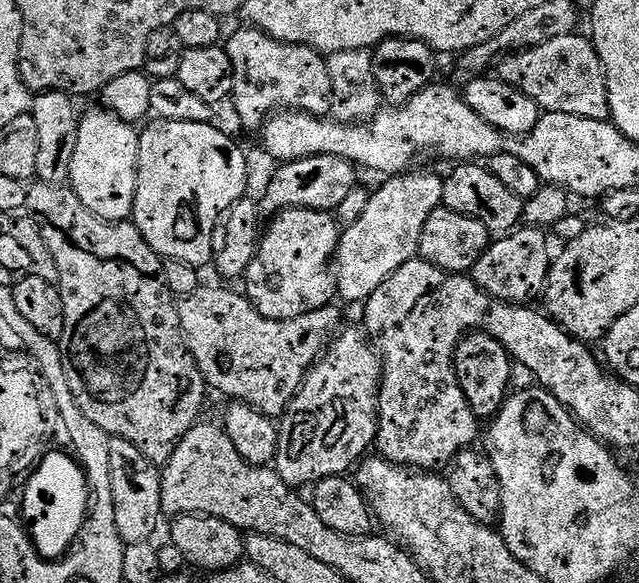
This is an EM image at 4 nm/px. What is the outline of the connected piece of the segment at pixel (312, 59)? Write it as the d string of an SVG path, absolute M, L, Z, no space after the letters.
M241 27L226 41L232 105L240 121L248 129L259 130L266 118L279 110L299 110L301 113L328 113L328 94L325 58L305 45L292 45L268 37L262 30Z

